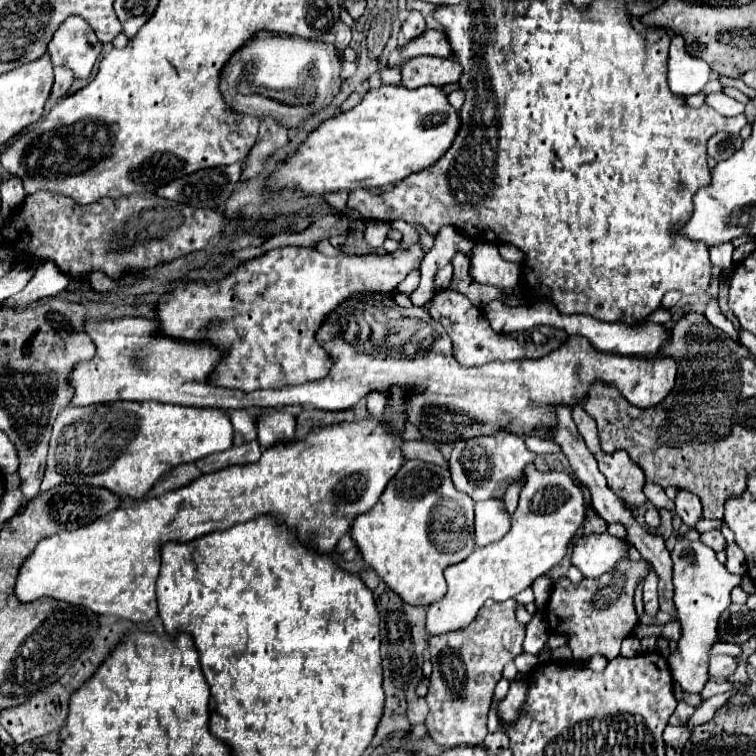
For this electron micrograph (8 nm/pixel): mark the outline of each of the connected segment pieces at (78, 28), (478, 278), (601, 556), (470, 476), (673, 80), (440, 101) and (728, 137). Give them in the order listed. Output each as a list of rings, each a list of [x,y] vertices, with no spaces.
[[[69,16],[53,34],[47,52],[53,66],[67,66],[75,78],[89,78],[93,64],[101,52],[101,42],[89,24],[79,16]]]
[[[479,242],[473,248],[471,260],[471,278],[477,284],[489,284],[503,290],[513,290],[519,282],[521,264],[507,262],[501,258],[495,244]]]
[[[609,532],[589,534],[587,538],[579,538],[573,546],[573,564],[585,578],[599,578],[605,572],[613,572],[619,560],[627,556],[629,544]]]
[[[501,430],[491,436],[479,436],[479,438],[457,442],[449,458],[449,472],[455,488],[469,494],[475,502],[489,498],[501,500],[507,490],[507,480],[521,482],[525,476],[525,466],[534,460],[535,454],[525,448],[521,436]]]
[[[679,34],[671,38],[667,70],[669,70],[667,74],[669,86],[677,96],[697,94],[711,78],[711,68],[703,60],[687,54],[685,40]]]
[[[381,86],[379,90],[369,90],[363,96],[361,104],[357,104],[353,110],[341,112],[335,118],[325,120],[313,134],[309,134],[307,140],[301,144],[301,148],[291,158],[287,158],[287,162],[283,162],[283,164],[277,166],[277,172],[269,178],[269,186],[271,186],[271,190],[281,190],[281,188],[289,186],[291,190],[295,190],[299,194],[323,194],[323,192],[331,192],[331,190],[353,190],[353,188],[383,188],[383,186],[393,186],[393,184],[401,182],[403,178],[407,178],[409,174],[421,172],[421,170],[433,166],[449,150],[449,146],[453,144],[453,140],[455,140],[455,136],[459,132],[459,126],[461,126],[461,116],[447,102],[447,94],[441,88],[437,88],[437,86],[421,86],[417,90],[411,90],[411,88],[405,88],[405,86]]]
[[[717,132],[715,136],[709,138],[707,142],[707,150],[709,150],[709,156],[717,162],[723,162],[727,158],[731,158],[733,152],[737,152],[741,148],[743,140],[741,136],[737,134],[729,134],[729,132]]]

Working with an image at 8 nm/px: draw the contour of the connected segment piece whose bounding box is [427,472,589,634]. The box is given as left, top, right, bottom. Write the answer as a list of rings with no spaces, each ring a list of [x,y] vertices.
[[[533,472],[531,478],[533,480],[527,480],[521,490],[519,506],[511,518],[511,530],[499,542],[475,548],[467,560],[445,570],[447,594],[441,602],[427,608],[429,634],[465,628],[487,598],[497,602],[515,598],[535,578],[543,576],[565,558],[571,540],[587,520],[589,502],[581,484],[565,472]]]

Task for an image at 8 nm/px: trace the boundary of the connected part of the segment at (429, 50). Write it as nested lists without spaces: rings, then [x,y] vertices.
[[[425,30],[421,38],[415,38],[413,42],[405,44],[401,48],[403,58],[415,58],[415,56],[439,56],[439,58],[449,58],[453,54],[449,40],[445,32],[439,30]]]

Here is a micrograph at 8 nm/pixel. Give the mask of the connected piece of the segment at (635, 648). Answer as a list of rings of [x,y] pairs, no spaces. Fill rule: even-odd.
[[[629,636],[623,640],[620,655],[633,657],[641,653],[641,640],[635,636]]]

